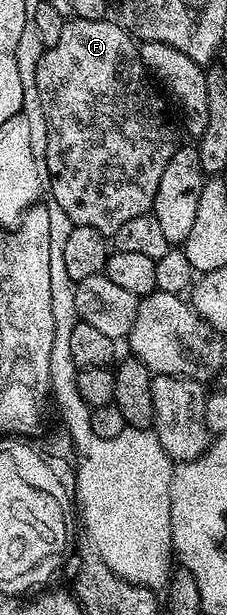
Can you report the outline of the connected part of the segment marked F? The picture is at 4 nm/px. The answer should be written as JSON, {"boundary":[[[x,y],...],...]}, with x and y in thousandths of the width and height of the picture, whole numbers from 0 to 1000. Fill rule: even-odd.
{"boundary":[[[357,28],[286,33],[273,59],[256,62],[256,70],[238,70],[238,76],[194,80],[176,88],[176,101],[159,104],[159,140],[176,156],[176,172],[194,182],[203,226],[211,228],[203,233],[203,272],[238,324],[256,330],[256,337],[273,337],[273,343],[291,343],[291,350],[322,366],[414,369],[463,382],[511,379],[520,369],[537,369],[537,363],[573,363],[573,356],[590,356],[608,350],[670,346],[670,332],[687,328],[696,317],[696,298],[714,298],[714,278],[731,278],[731,265],[749,265],[749,259],[784,241],[775,216],[758,211],[753,200],[740,198],[736,180],[722,179],[722,164],[670,146],[665,135],[674,137],[674,133],[626,102],[604,68],[542,39],[498,34],[493,31],[401,34]]]}

